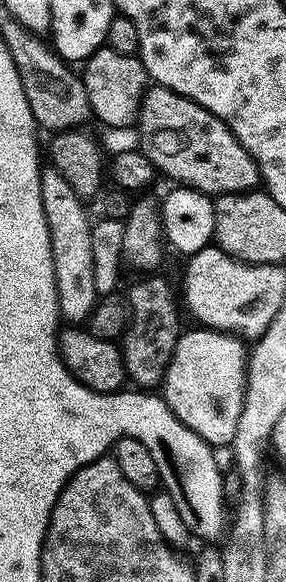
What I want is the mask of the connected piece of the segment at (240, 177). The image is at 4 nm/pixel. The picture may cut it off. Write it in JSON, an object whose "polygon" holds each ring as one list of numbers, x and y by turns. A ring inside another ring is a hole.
{"polygon":[[151,86,142,101,141,118,136,124,142,130,140,151,158,173,175,179,175,184,199,191,202,195,217,197,220,195,244,195,253,191,262,183,262,174,258,171,256,161,244,149,244,145,232,133,232,129,223,119,218,119,208,109,192,100,170,91,166,87]]}

